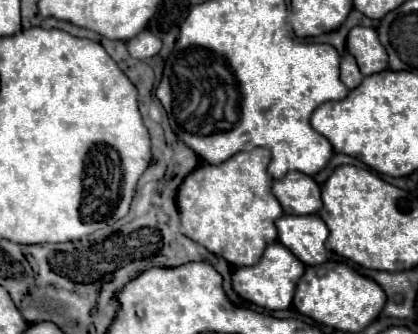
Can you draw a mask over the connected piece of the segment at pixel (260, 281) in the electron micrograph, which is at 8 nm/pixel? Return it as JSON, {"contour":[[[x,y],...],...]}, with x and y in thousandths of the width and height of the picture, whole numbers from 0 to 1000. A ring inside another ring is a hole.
{"contour":[[[660,722],[646,740],[636,740],[622,787],[612,787],[603,799],[560,805],[555,859],[579,895],[589,895],[589,901],[598,901],[598,907],[608,907],[617,919],[646,925],[646,931],[670,931],[670,925],[694,919],[708,847],[727,823],[727,811],[732,811],[727,787],[718,775],[708,775],[684,740],[675,740],[675,728]]]}

